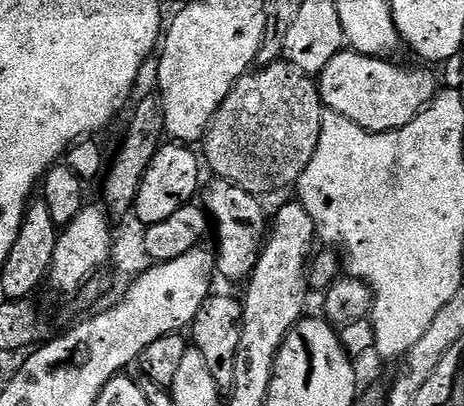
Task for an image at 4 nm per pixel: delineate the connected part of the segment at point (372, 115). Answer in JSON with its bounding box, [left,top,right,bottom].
[318,50,436,132]

